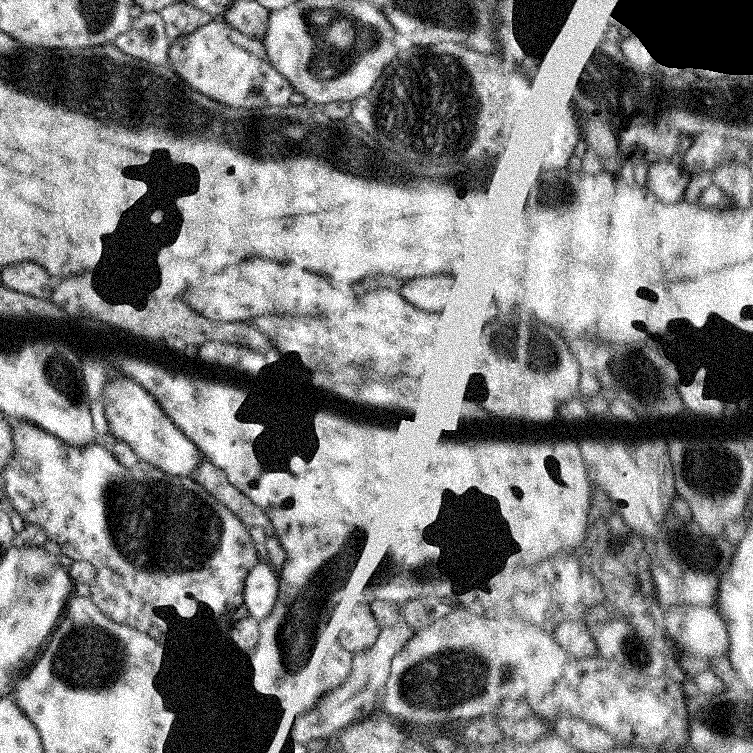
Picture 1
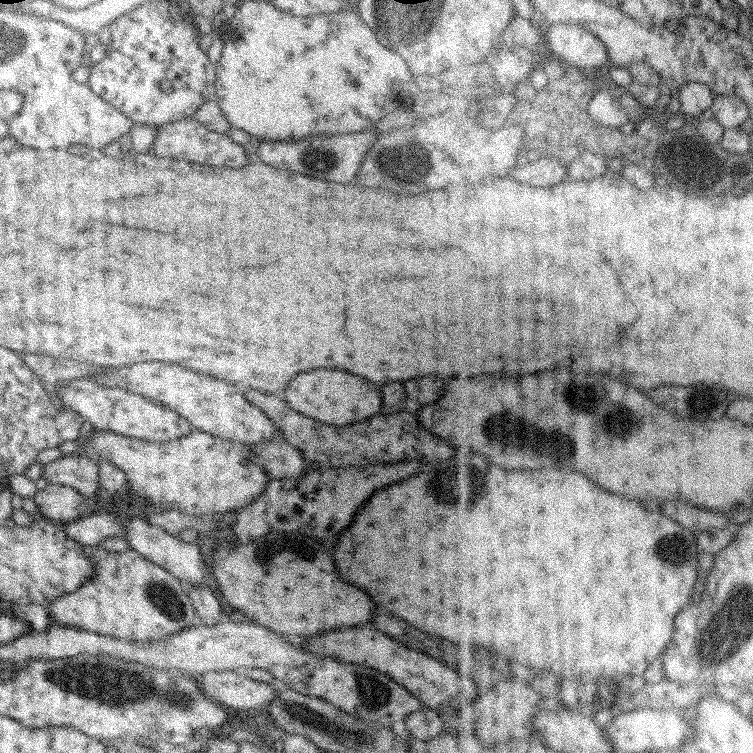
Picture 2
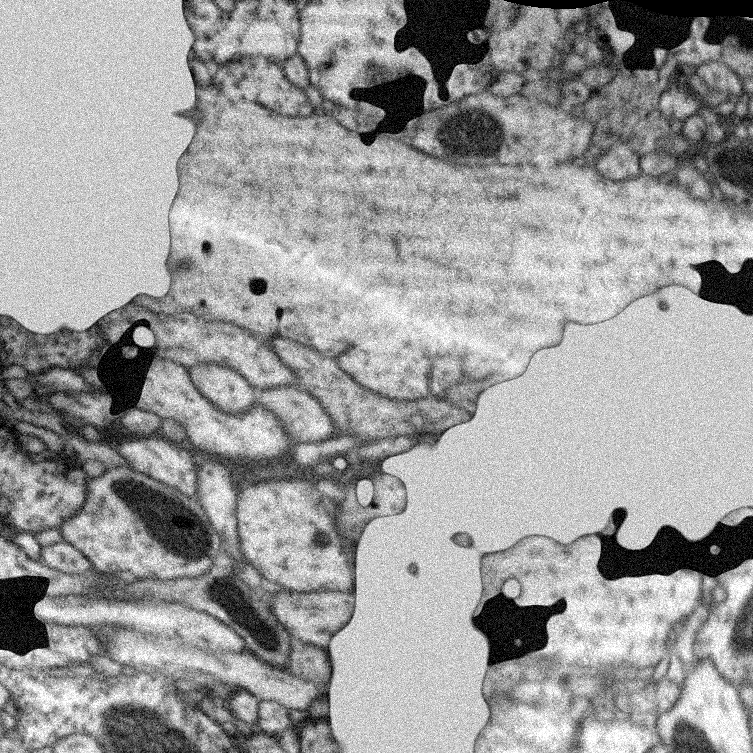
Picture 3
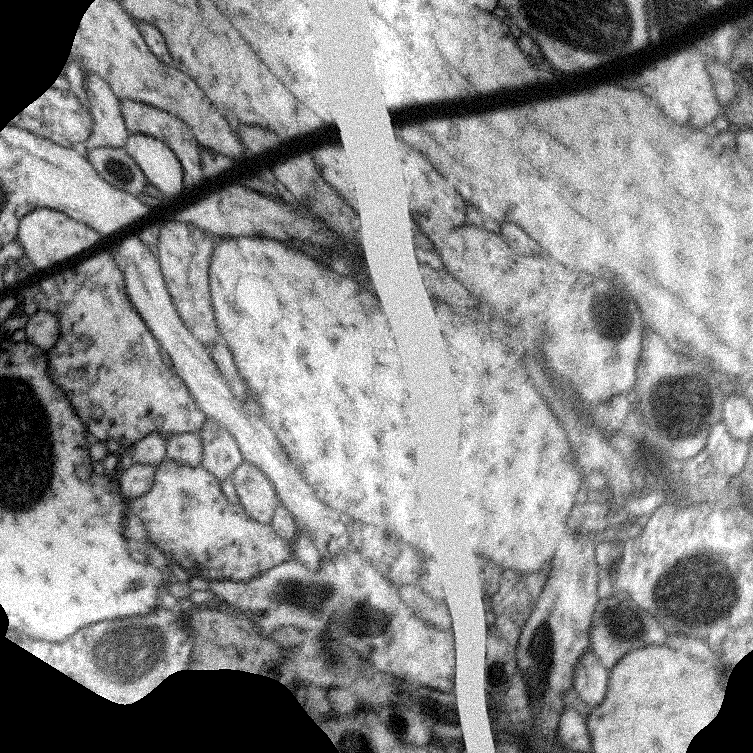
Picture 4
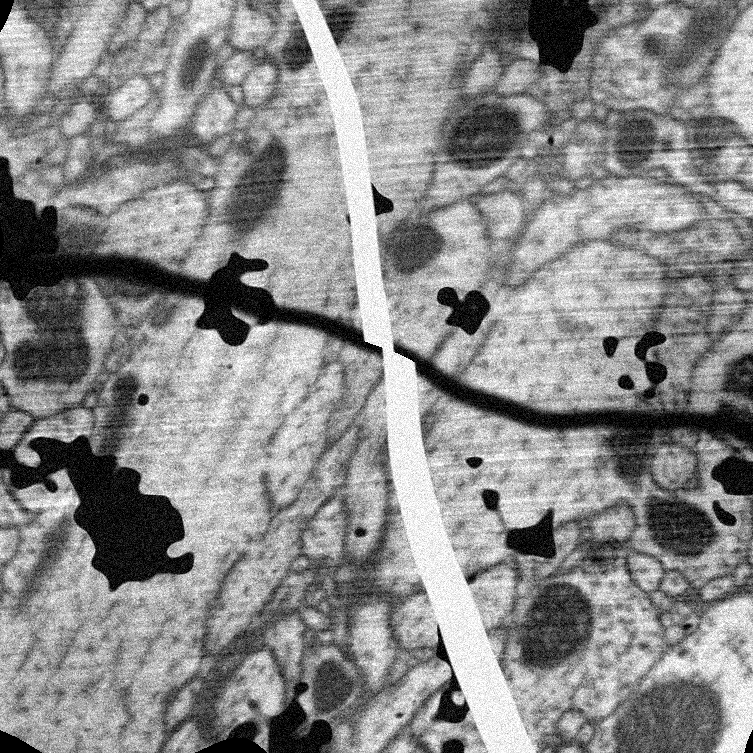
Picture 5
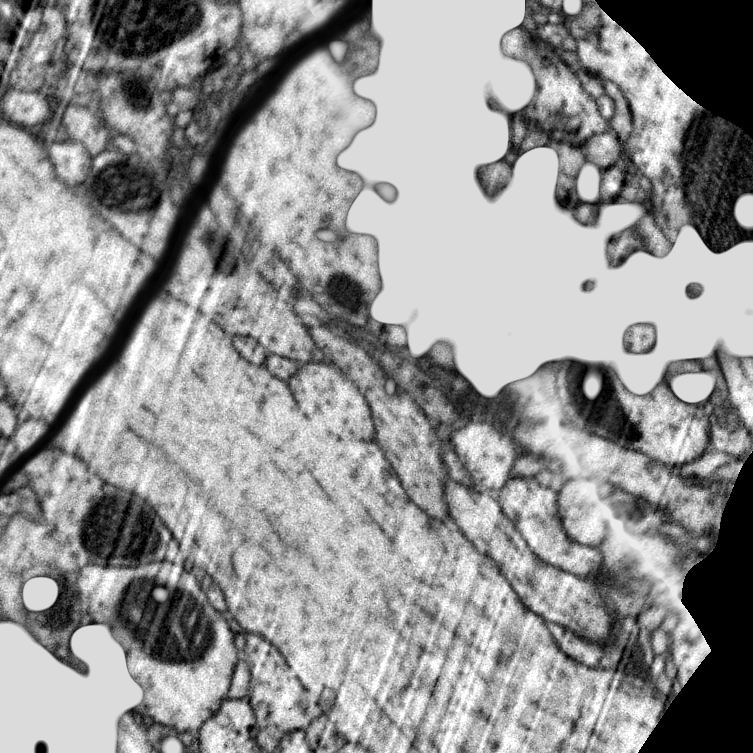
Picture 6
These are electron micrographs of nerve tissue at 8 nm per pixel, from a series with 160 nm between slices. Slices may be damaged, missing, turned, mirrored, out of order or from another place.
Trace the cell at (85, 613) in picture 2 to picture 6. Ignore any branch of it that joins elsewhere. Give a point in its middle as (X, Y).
(640, 410)

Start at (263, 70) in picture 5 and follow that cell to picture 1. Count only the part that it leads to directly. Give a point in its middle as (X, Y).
(668, 182)

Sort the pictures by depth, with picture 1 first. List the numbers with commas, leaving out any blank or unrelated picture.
1, 5, 4, 6, 3, 2

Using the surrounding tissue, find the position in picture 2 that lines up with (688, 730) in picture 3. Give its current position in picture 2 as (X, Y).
(671, 713)

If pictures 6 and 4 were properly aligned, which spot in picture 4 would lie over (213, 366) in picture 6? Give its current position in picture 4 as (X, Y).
(552, 224)

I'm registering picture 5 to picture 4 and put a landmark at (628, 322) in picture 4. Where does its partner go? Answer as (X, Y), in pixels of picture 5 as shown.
(435, 206)

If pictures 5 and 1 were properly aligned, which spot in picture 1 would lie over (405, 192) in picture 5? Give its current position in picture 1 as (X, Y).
(600, 335)

